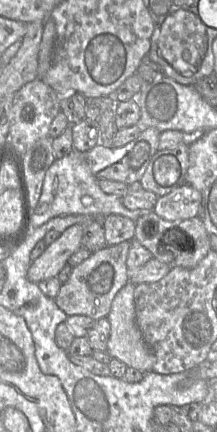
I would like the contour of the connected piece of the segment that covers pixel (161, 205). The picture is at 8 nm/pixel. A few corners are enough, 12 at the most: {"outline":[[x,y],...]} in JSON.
{"outline":[[183,184],[158,197],[168,221],[199,215],[201,195]]}

